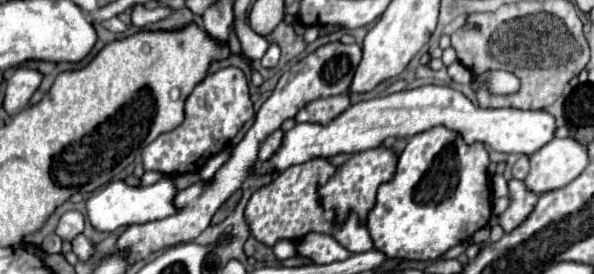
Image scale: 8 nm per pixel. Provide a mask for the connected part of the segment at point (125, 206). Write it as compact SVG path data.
M162 176L152 186L128 186L124 182L112 182L88 198L86 202L88 220L96 230L102 230L102 232L114 232L120 226L126 228L130 224L144 224L150 220L160 220L178 212L174 204L176 194L178 194L178 188L172 176Z

